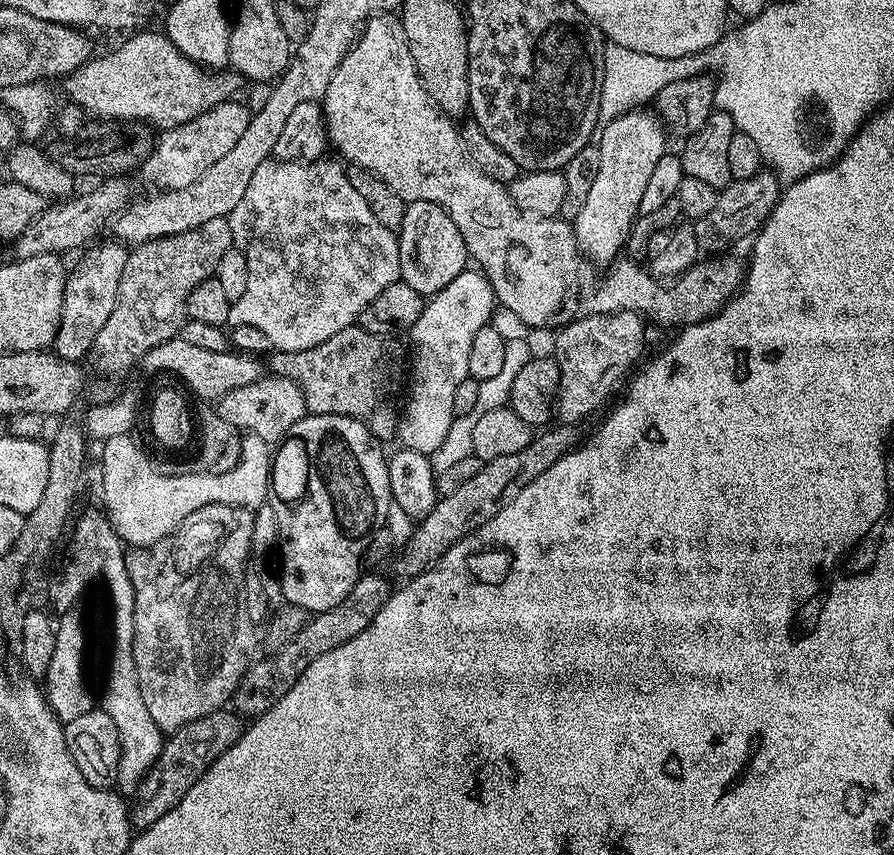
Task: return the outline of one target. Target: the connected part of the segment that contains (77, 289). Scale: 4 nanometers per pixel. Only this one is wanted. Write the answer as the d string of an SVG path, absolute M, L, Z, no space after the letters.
M119 242L111 243L100 244L93 252L85 251L84 261L73 272L71 269L67 273L62 318L54 345L55 355L61 360L83 361L83 356L85 359L91 353L94 338L98 338L98 330L102 330L106 318L110 318L114 310L114 302L118 298L118 282L122 282L122 270L126 270L129 249Z

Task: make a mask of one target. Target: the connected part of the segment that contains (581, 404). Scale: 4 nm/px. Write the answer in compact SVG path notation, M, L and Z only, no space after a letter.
M598 312L587 315L566 325L556 336L554 359L560 372L560 383L556 389L554 412L560 424L579 425L579 420L598 411L604 403L607 405L608 395L615 390L616 383L620 379L623 381L645 355L646 321L643 316L637 312Z

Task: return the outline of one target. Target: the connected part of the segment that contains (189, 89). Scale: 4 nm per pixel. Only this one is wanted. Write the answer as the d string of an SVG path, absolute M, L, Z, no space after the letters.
M148 30L124 38L105 56L93 55L67 77L67 99L84 109L89 117L143 122L153 129L167 130L190 122L198 118L198 114L206 114L206 110L237 95L241 81L235 71L205 70L181 54L163 31L144 31Z

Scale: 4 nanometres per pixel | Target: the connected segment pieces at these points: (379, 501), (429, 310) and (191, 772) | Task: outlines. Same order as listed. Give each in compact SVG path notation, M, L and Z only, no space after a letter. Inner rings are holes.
M306 414L280 441L272 458L270 503L280 527L278 575L284 600L315 614L338 606L361 579L364 552L378 522L394 507L388 473L388 456L372 431L353 416Z
M466 270L450 282L440 292L435 292L425 303L422 314L418 314L418 322L414 322L410 339L412 339L413 348L410 348L410 384L412 380L412 389L407 389L406 400L408 396L408 405L403 405L402 415L399 417L396 425L396 434L398 444L401 448L418 450L418 454L431 457L438 446L446 438L446 430L450 430L454 414L454 390L458 390L459 384L469 379L470 370L470 346L474 342L474 334L478 330L489 327L492 318L492 309L497 307L496 295L492 292L490 282L485 278L483 272L479 270Z
M228 710L212 712L209 716L198 718L165 739L162 750L154 762L154 766L141 779L130 800L130 819L133 829L149 828L162 814L170 814L182 798L204 776L204 772L243 734L245 725L239 715ZM241 723L241 724L240 724ZM133 799L133 800L132 800Z

